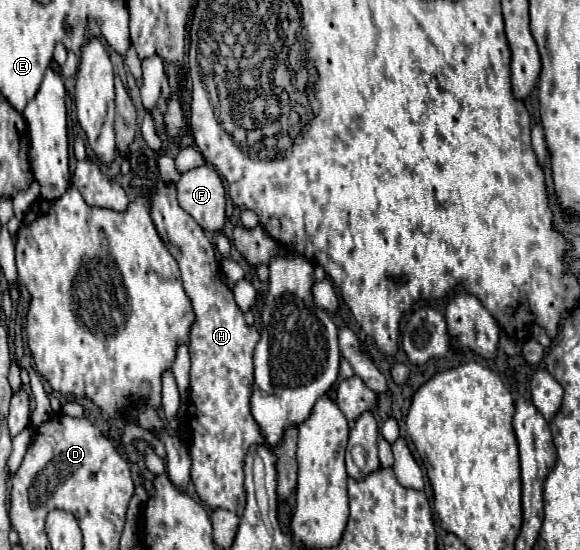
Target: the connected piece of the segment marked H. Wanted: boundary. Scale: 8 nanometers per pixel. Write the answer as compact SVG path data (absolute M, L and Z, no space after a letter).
M159 183L155 193L151 195L151 217L153 223L169 249L169 253L177 259L181 269L181 279L187 297L191 299L195 311L195 323L189 333L189 353L191 353L191 385L189 385L189 423L193 429L193 441L189 447L191 457L191 479L201 501L211 509L229 509L237 515L245 509L245 455L251 445L263 445L265 437L251 415L251 391L253 391L253 351L259 341L259 333L255 327L249 327L243 319L243 311L237 307L233 299L233 291L223 283L219 263L215 257L215 249L211 241L205 237L199 223L179 207L175 187L167 183Z

